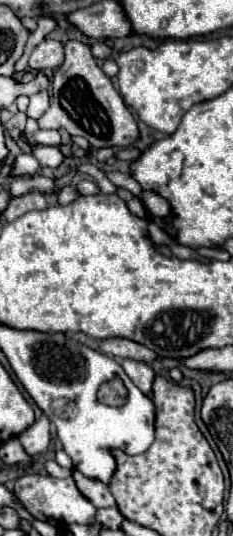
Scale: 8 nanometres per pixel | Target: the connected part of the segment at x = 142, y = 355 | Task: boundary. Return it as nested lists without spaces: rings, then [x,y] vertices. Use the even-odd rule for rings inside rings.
[[[115,337],[115,339],[103,339],[103,341],[97,341],[99,343],[99,349],[105,353],[105,355],[113,355],[113,357],[119,357],[119,359],[137,359],[137,361],[145,361],[145,363],[151,363],[155,361],[155,353],[147,347],[143,347],[141,343],[135,343],[131,339],[123,339],[123,337]]]

